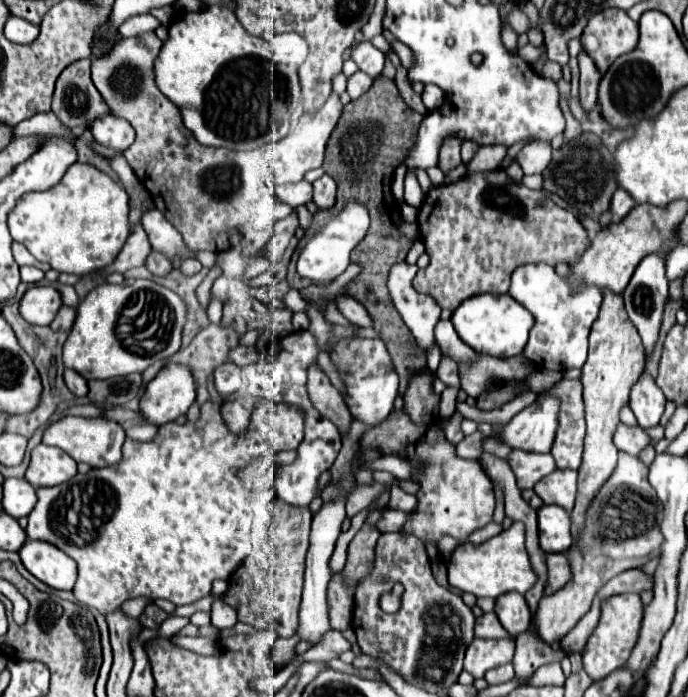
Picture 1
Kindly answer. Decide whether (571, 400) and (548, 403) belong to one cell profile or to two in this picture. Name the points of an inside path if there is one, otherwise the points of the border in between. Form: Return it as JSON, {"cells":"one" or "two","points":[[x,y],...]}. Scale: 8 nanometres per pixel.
{"cells":"two","points":[[549,454],[552,445],[554,444],[554,439],[556,438],[559,408],[561,405],[559,397],[555,394],[555,392],[552,391],[552,389]]}

